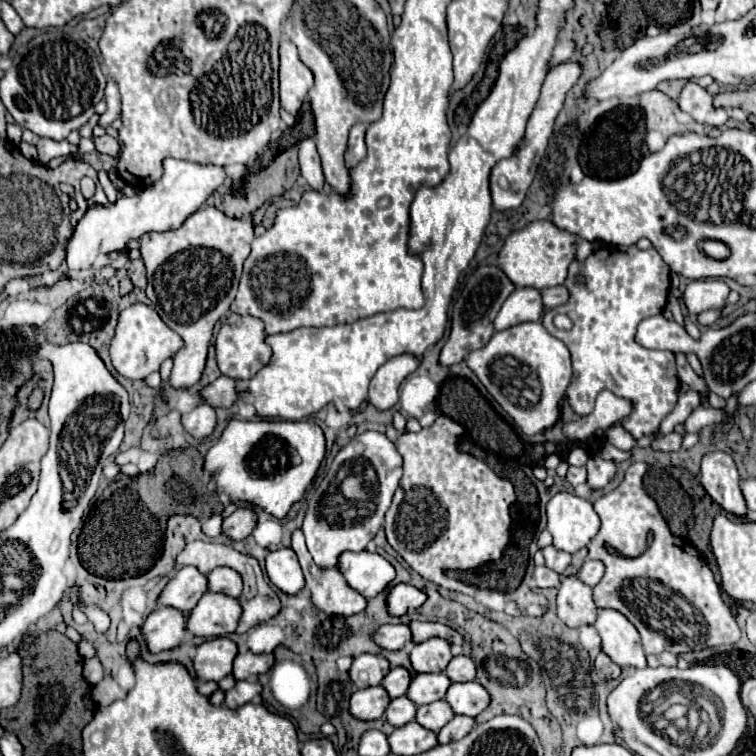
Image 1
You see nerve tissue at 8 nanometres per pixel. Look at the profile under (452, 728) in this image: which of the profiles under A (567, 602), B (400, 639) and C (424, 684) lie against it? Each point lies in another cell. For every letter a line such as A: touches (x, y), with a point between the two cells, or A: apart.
A: apart
B: apart
C: apart

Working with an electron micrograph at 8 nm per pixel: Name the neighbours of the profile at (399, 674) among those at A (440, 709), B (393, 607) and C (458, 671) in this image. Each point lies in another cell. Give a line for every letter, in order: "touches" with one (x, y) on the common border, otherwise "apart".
A: apart
B: apart
C: apart

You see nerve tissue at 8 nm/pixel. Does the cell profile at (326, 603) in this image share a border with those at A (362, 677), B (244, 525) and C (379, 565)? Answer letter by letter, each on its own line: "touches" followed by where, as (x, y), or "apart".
A: apart
B: apart
C: touches (349, 586)

